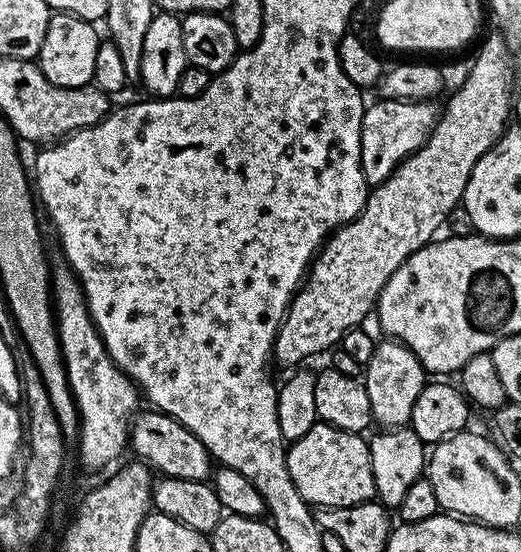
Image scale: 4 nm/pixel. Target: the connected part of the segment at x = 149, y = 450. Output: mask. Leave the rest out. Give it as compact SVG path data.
M162 412L140 413L129 426L129 450L138 461L165 478L206 482L213 474L213 459L201 440L175 418Z

